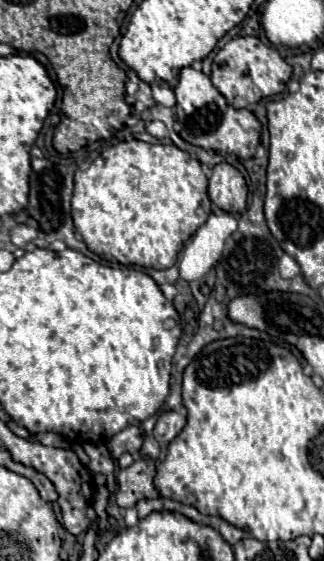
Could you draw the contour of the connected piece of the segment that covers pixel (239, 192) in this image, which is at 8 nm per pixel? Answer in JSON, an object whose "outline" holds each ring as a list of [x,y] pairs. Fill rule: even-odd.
{"outline":[[[226,161],[218,163],[212,169],[212,175],[208,181],[208,195],[214,205],[218,205],[228,213],[236,215],[246,211],[248,187],[246,187],[244,175]]]}

